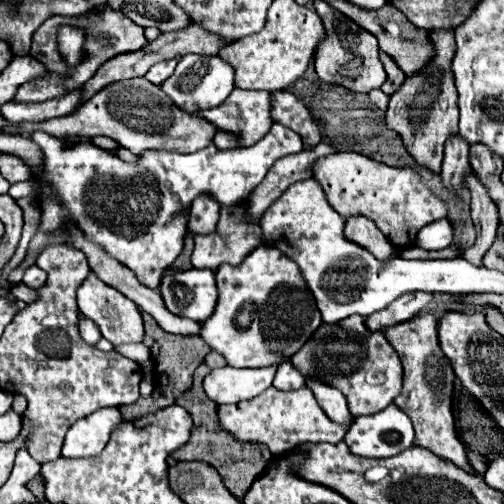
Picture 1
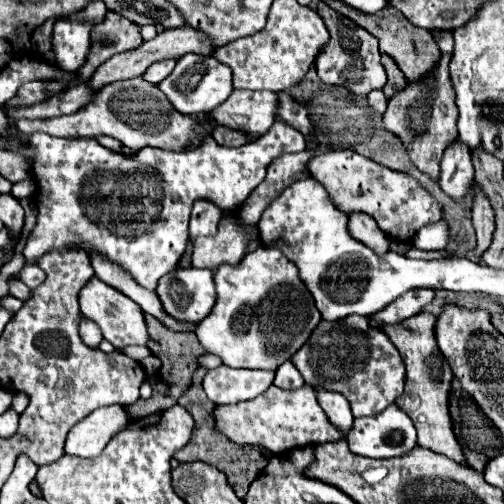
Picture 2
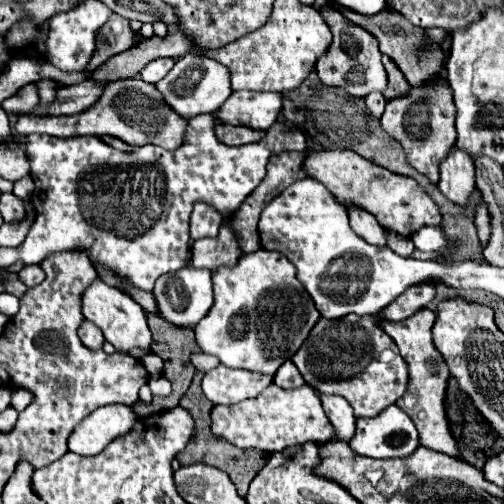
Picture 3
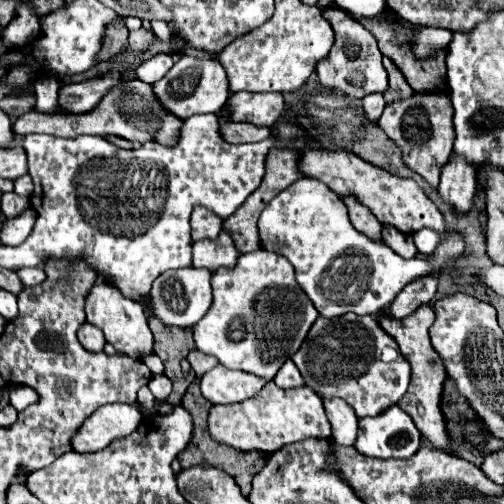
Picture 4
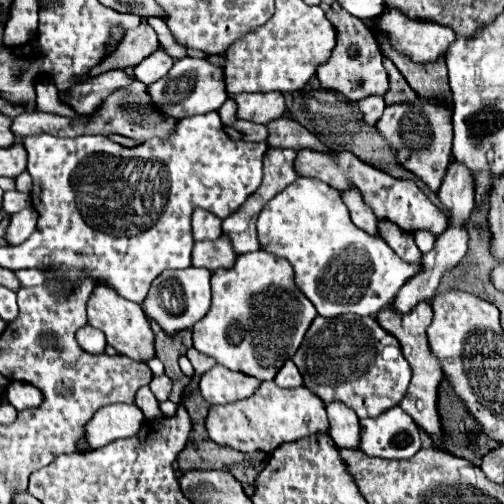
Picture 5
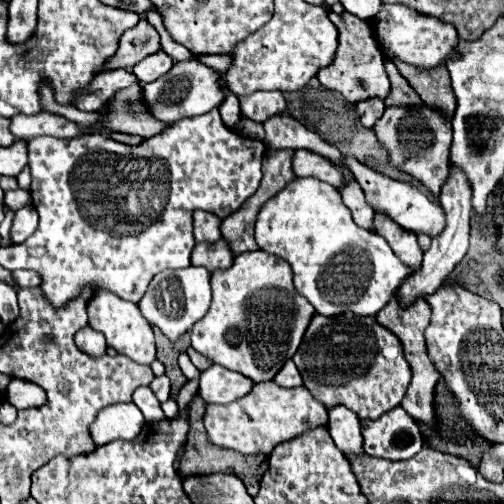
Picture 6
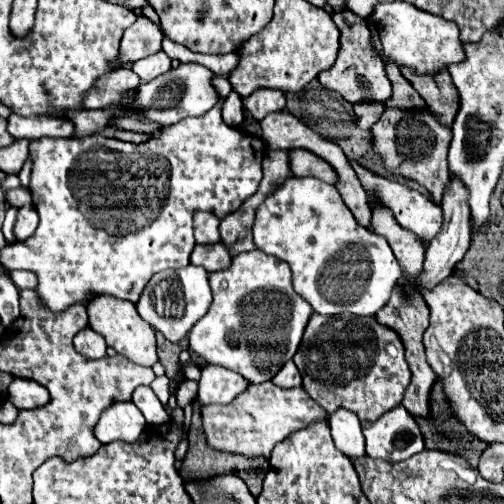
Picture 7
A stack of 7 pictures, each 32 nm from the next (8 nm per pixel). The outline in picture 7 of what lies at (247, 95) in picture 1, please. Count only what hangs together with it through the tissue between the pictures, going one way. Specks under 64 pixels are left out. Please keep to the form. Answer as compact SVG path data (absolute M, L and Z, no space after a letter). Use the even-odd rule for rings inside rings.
M258 88L248 98L244 98L244 108L260 122L268 112L284 110L286 98L284 92L272 90L272 88Z

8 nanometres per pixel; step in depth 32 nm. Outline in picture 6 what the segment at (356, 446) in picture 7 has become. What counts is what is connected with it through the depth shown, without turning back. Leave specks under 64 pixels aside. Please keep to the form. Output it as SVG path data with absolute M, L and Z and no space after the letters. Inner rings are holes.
M336 406L328 414L330 414L328 430L334 444L346 454L364 454L364 446L362 446L364 440L362 440L362 428L358 416L346 406Z

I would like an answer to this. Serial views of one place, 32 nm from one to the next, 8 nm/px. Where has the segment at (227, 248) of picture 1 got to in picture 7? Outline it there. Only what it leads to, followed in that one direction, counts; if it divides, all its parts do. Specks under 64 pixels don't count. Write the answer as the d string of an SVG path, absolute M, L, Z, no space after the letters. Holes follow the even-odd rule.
M222 242L218 244L196 244L190 256L190 264L202 266L208 272L226 270L230 266L230 254Z

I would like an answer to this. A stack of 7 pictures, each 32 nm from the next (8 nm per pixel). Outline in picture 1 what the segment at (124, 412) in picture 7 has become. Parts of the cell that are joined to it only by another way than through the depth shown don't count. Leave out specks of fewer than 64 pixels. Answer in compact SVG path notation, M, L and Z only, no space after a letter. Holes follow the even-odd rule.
M100 408L86 418L80 418L66 434L62 456L66 458L90 458L98 456L108 444L112 430L124 422L120 408Z

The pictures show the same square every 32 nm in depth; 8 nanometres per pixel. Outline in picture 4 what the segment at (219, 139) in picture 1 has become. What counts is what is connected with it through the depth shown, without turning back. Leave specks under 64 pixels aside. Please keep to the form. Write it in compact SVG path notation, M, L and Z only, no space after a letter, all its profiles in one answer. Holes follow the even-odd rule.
M221 122L220 134L230 144L255 143L266 139L270 128L258 127L248 122Z

